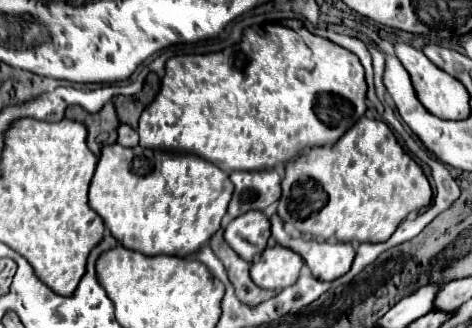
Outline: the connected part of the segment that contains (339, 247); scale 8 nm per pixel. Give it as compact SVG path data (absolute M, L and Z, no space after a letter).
M277 214L271 216L271 234L279 244L299 252L305 264L311 268L313 276L323 282L331 282L347 274L355 258L353 246L345 242L305 242L287 236L283 230L283 222Z

